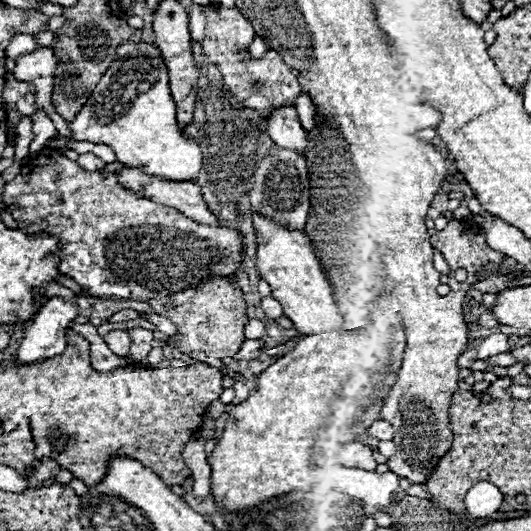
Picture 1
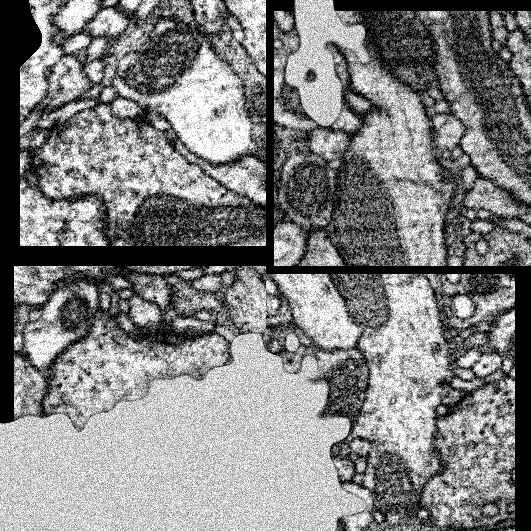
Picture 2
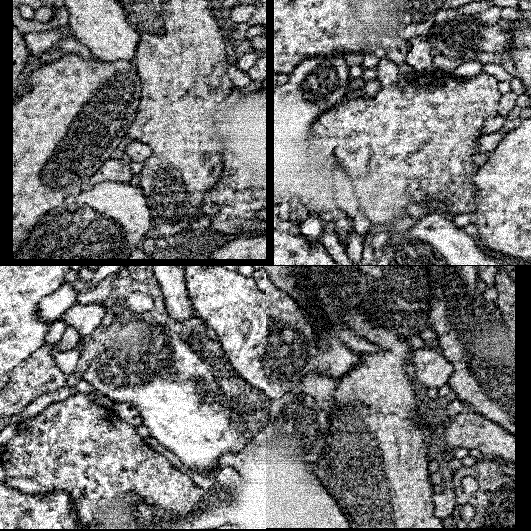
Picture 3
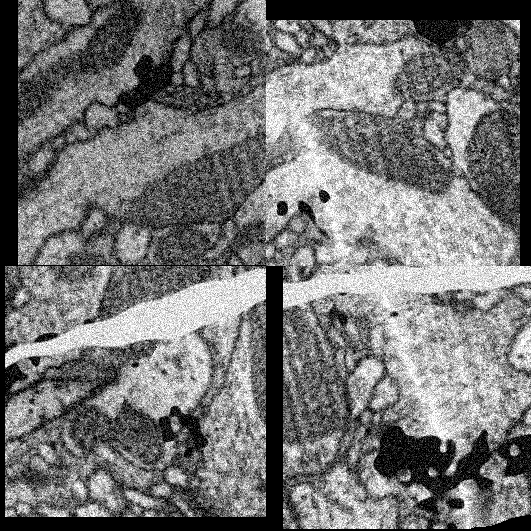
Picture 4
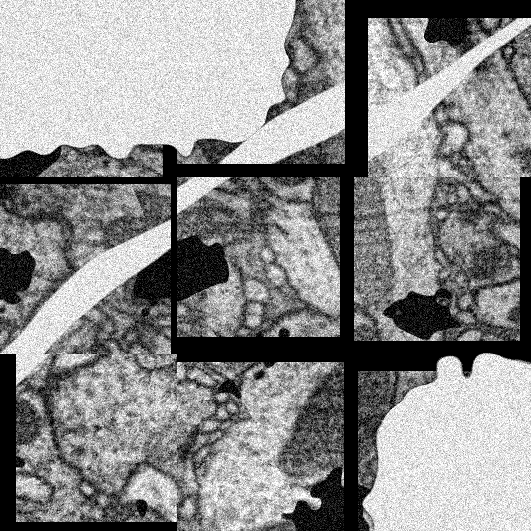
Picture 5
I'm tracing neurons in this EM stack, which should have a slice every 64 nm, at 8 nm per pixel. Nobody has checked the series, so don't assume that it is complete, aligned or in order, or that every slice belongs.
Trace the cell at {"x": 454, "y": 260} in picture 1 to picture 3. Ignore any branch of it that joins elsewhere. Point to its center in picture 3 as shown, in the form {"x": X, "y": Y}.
{"x": 502, "y": 497}

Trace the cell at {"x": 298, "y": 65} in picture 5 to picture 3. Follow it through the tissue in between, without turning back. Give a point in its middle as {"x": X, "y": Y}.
{"x": 355, "y": 343}

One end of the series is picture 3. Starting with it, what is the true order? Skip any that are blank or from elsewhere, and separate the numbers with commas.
3, 2, 4, 5, 1

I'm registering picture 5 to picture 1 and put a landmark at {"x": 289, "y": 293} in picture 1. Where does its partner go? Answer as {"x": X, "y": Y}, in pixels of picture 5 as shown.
{"x": 293, "y": 261}

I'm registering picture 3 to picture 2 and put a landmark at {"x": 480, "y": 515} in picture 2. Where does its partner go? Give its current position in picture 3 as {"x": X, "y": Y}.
{"x": 254, "y": 221}

